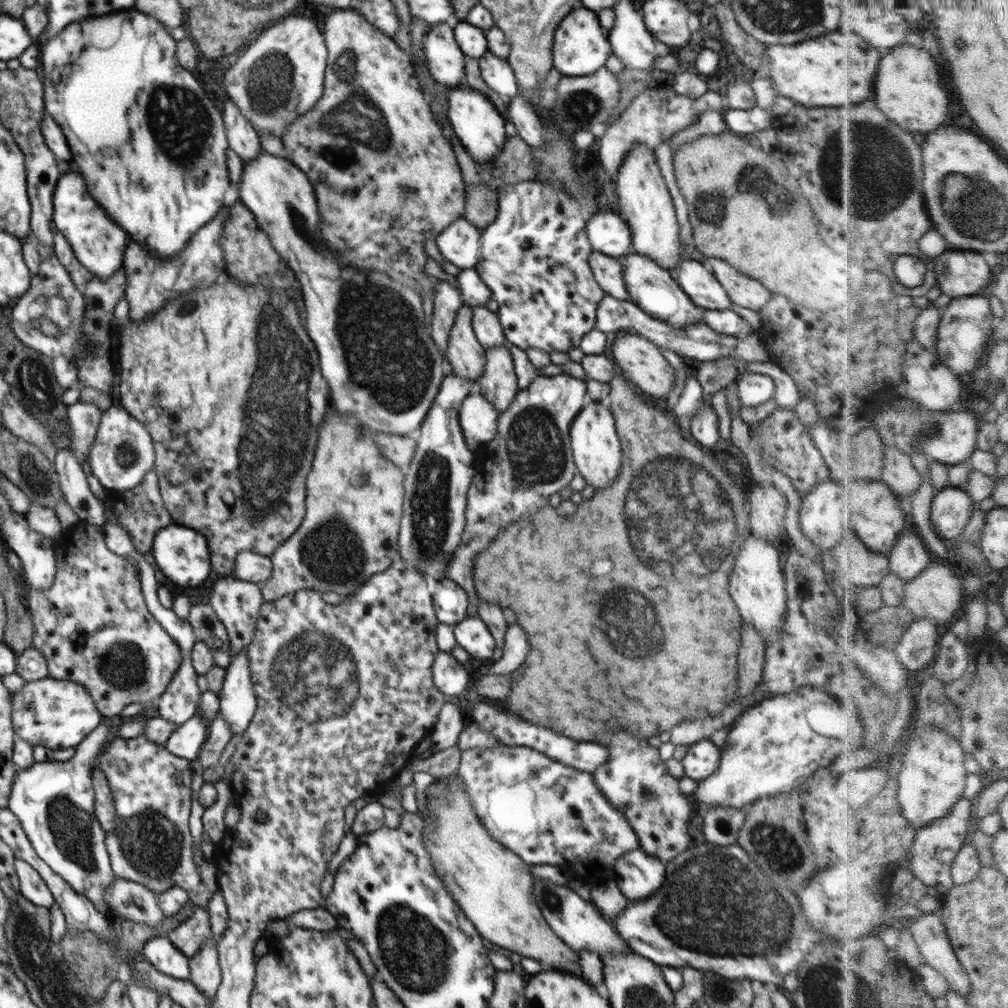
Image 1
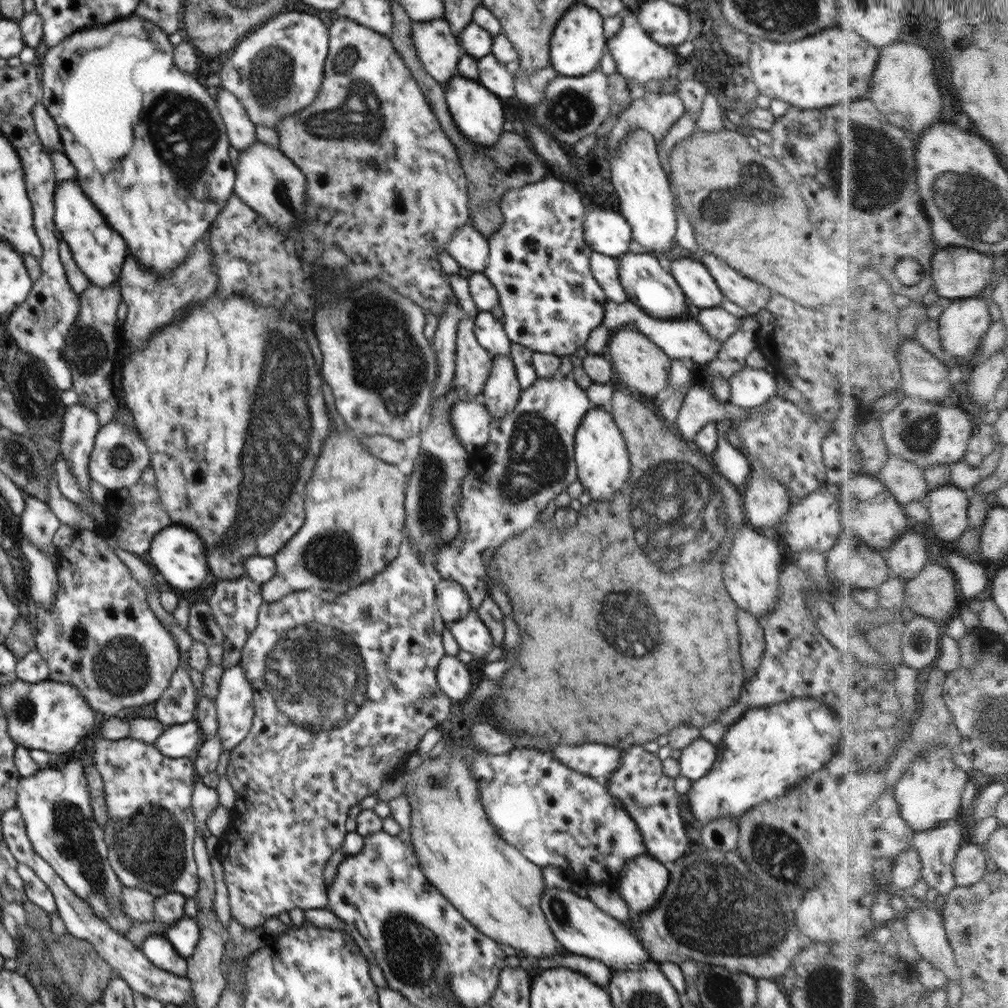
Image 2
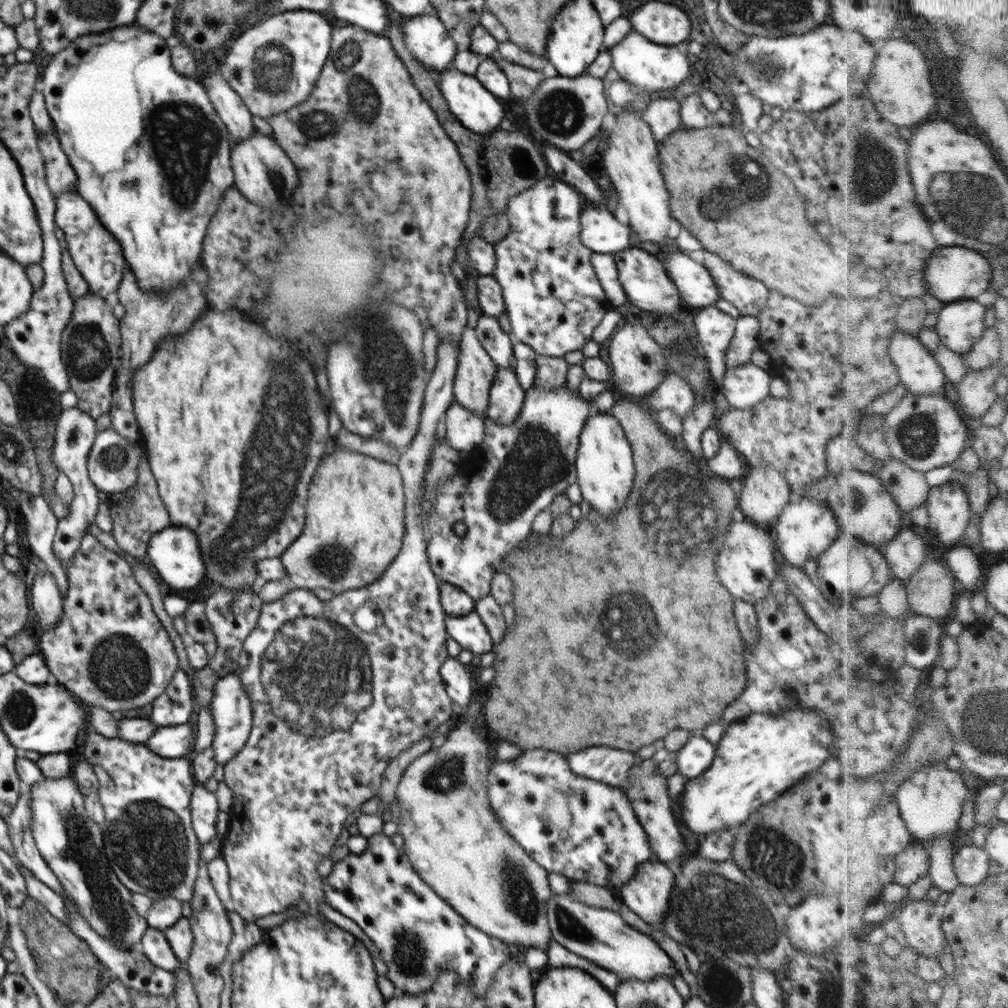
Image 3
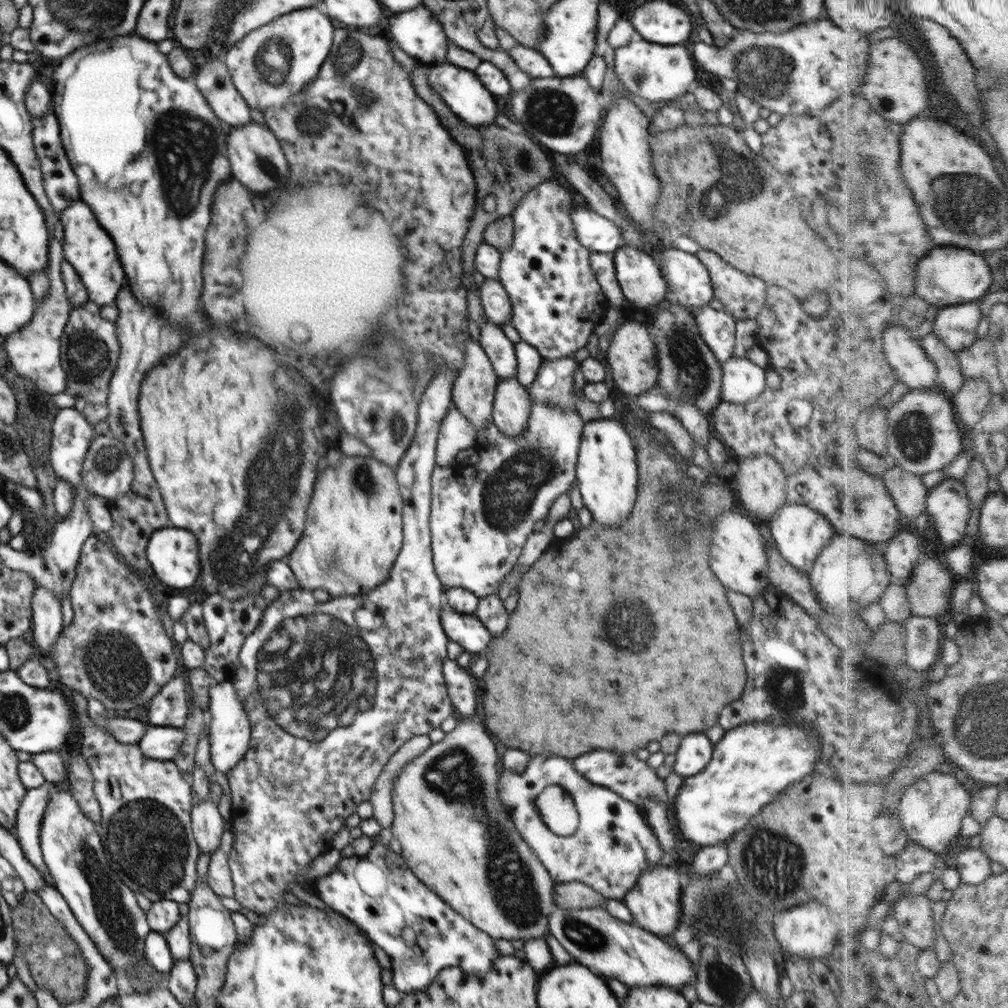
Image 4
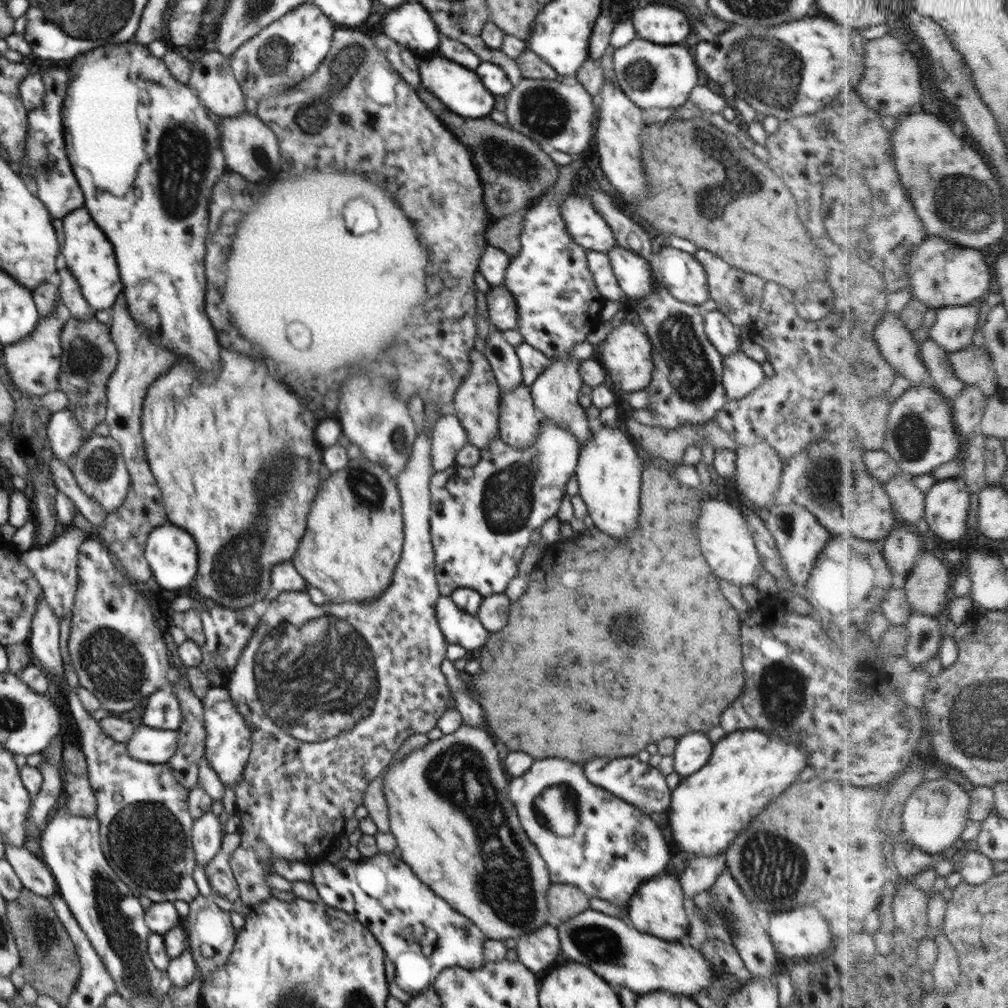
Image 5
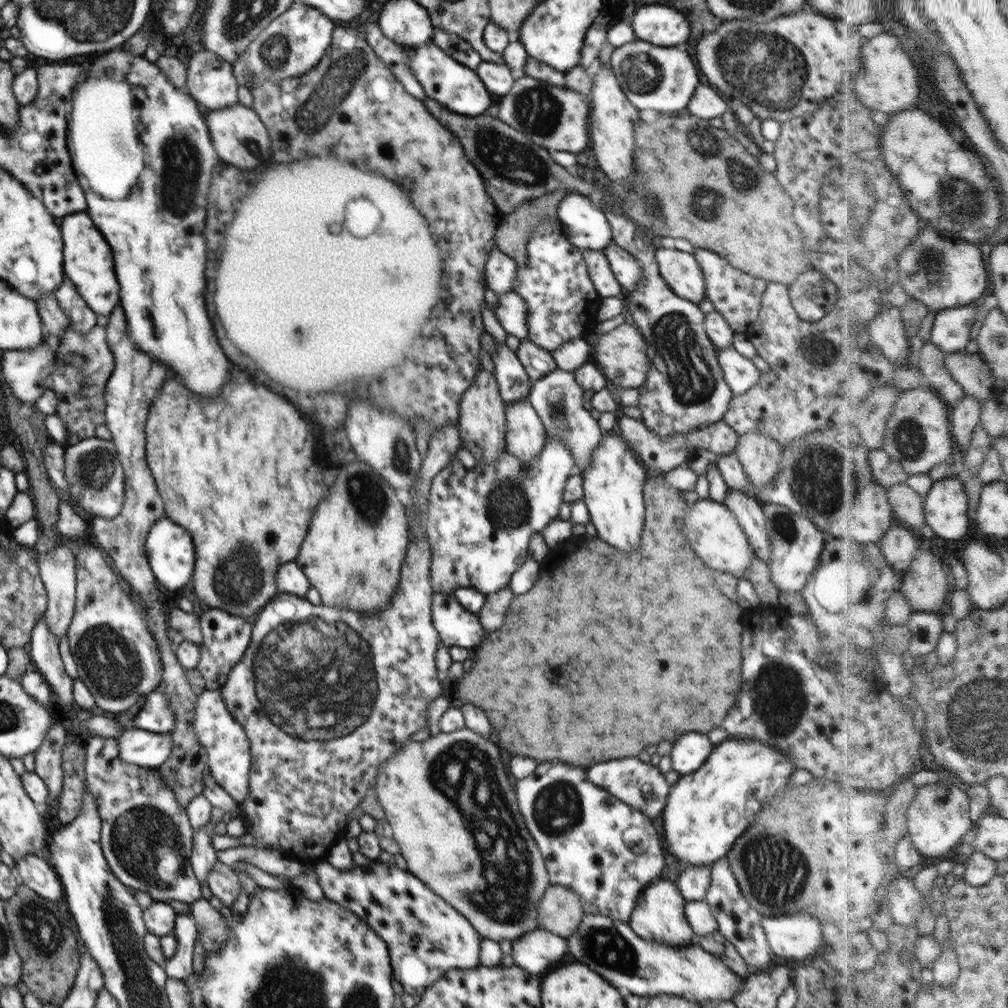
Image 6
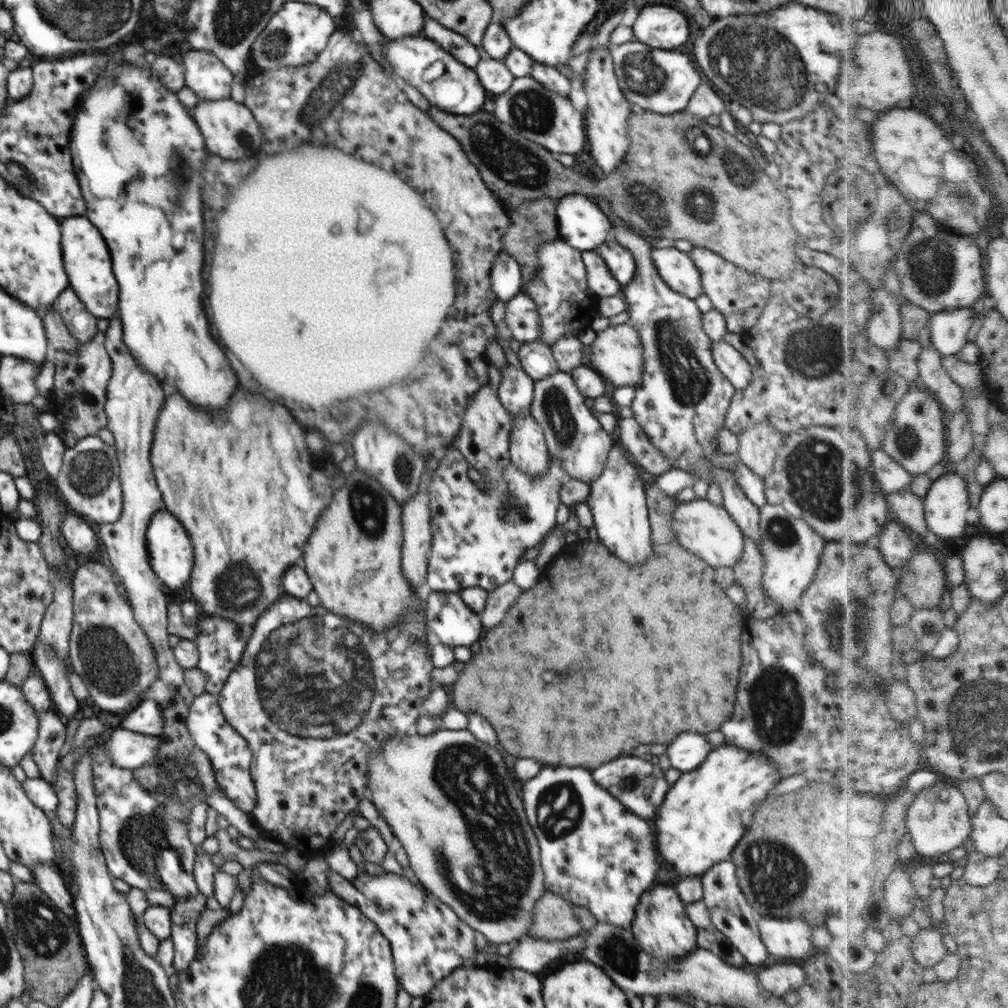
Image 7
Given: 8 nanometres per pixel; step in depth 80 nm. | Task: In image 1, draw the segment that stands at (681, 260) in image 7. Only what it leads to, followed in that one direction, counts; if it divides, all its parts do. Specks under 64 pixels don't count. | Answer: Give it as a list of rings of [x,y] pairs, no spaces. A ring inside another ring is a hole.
[[[685,260],[677,264],[675,278],[690,300],[702,309],[730,309],[732,304],[714,274],[699,261]]]

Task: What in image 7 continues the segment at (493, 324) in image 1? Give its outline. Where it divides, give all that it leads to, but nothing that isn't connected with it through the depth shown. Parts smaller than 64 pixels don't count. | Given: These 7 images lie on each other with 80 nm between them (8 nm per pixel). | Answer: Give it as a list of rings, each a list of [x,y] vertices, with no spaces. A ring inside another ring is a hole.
[[[508,362],[502,370],[502,377],[497,395],[502,406],[510,413],[510,417],[529,414],[535,381],[524,370]]]

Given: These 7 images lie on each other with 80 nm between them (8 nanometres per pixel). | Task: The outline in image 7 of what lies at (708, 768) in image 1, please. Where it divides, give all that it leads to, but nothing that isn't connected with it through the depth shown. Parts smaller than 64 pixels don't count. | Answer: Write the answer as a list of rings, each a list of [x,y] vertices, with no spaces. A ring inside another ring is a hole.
[[[682,732],[678,734],[678,738],[672,740],[672,744],[668,744],[665,753],[668,755],[672,768],[677,768],[683,773],[690,773],[706,761],[713,749],[704,736],[694,732]]]

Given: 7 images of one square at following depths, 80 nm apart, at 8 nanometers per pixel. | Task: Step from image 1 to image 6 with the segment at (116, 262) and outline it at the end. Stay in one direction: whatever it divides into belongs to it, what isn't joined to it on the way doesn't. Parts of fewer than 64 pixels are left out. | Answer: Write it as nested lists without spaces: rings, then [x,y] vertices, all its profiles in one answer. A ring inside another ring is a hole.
[[[84,211],[64,216],[59,227],[63,240],[65,276],[74,283],[78,294],[97,315],[109,316],[119,304],[120,290],[110,245],[88,213]]]

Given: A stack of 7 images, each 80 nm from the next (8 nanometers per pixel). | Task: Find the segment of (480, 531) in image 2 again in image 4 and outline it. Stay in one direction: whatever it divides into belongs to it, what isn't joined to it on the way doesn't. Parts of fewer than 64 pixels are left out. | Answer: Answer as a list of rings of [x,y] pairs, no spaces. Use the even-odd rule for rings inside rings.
[[[529,392],[531,413],[528,417],[528,428],[519,436],[501,434],[493,423],[488,425],[484,436],[476,445],[479,462],[476,466],[482,472],[476,478],[464,478],[461,475],[451,476],[449,471],[438,465],[434,468],[431,480],[431,549],[433,563],[443,590],[460,587],[473,592],[476,596],[496,595],[501,580],[510,574],[513,565],[517,564],[521,549],[527,538],[534,533],[538,520],[545,520],[554,500],[569,491],[576,480],[575,468],[579,455],[579,444],[585,426],[575,408],[559,408],[545,402],[536,402]]]

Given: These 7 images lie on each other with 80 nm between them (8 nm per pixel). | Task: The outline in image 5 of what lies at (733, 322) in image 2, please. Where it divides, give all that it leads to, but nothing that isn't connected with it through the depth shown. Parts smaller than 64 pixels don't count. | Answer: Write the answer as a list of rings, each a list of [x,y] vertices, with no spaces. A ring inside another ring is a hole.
[[[718,309],[704,314],[704,328],[708,340],[722,357],[739,349],[738,329]]]

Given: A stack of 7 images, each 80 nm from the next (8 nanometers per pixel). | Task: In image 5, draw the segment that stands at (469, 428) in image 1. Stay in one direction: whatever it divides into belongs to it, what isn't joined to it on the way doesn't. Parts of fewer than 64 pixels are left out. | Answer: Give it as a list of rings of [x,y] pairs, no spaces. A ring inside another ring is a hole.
[[[453,411],[442,414],[431,432],[430,464],[431,474],[446,470],[455,464],[457,452],[468,444],[468,437],[462,422]]]

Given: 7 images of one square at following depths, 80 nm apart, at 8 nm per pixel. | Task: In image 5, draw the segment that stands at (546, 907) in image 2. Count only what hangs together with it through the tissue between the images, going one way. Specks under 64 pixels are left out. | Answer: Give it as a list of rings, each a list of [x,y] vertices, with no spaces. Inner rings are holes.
[[[588,908],[554,928],[560,935],[561,952],[568,962],[574,960],[590,967],[616,988],[624,986],[636,995],[665,990],[690,998],[713,986],[712,963],[700,950],[638,932],[624,919]]]

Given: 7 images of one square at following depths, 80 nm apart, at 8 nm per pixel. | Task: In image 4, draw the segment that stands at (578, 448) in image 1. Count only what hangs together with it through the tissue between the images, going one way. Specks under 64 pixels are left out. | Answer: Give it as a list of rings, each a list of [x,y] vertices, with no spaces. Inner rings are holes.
[[[618,418],[585,422],[575,473],[574,484],[593,520],[605,529],[625,524],[637,501],[639,474],[636,444]]]

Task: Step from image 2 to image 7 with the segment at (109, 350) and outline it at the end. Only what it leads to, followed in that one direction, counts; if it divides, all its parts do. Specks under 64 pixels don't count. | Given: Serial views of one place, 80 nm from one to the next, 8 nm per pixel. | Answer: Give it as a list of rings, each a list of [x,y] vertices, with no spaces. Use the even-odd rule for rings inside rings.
[[[97,331],[90,342],[79,342],[77,352],[56,351],[54,363],[54,384],[46,412],[58,420],[58,434],[67,447],[72,447],[81,438],[98,436],[100,428],[107,426],[105,404],[113,362],[105,347],[105,333]]]

